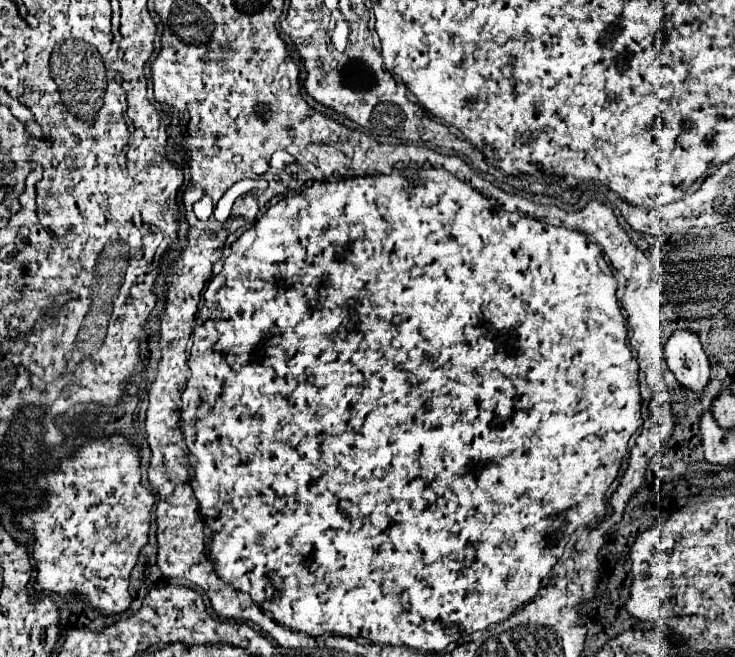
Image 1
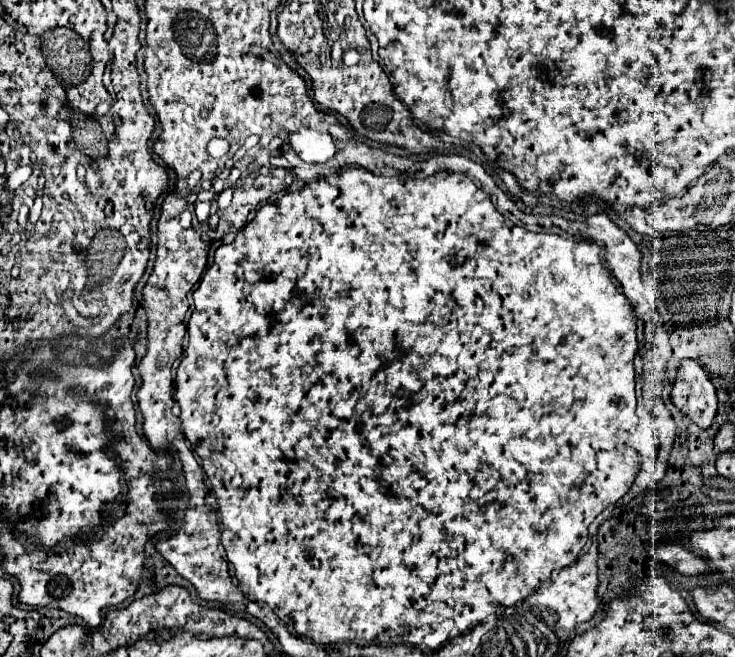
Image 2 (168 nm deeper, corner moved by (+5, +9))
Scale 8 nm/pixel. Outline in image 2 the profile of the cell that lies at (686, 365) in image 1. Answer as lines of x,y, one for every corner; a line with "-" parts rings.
685,360
681,364
671,390
671,402
701,430
713,424
717,414
717,392
707,372
695,360

